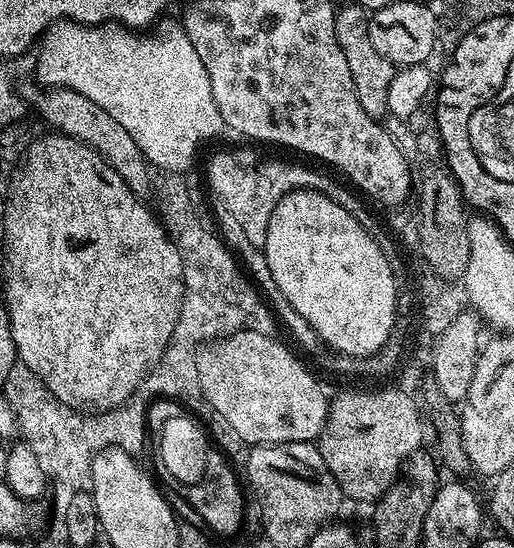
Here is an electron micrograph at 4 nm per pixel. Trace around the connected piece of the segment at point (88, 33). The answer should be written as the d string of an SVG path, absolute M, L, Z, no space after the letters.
M164 17L154 24L146 33L140 33L138 30L129 27L120 27L118 23L101 23L92 25L89 23L75 23L71 19L61 19L57 23L51 24L41 36L41 44L43 48L38 48L36 57L34 78L37 77L43 82L44 88L68 87L77 93L81 93L81 97L89 97L89 101L93 101L93 105L101 105L101 109L105 109L105 113L109 113L109 117L114 117L124 129L129 133L129 137L133 137L133 141L137 141L137 149L141 149L141 153L147 158L148 164L152 168L160 167L163 171L187 171L191 167L191 162L195 159L195 154L199 151L199 146L206 139L214 137L218 131L224 130L223 118L217 109L217 101L213 101L213 85L209 85L209 73L205 73L205 65L201 65L201 57L197 57L197 49L193 49L193 41L189 41L189 37L185 33L182 22L171 20L171 17Z

